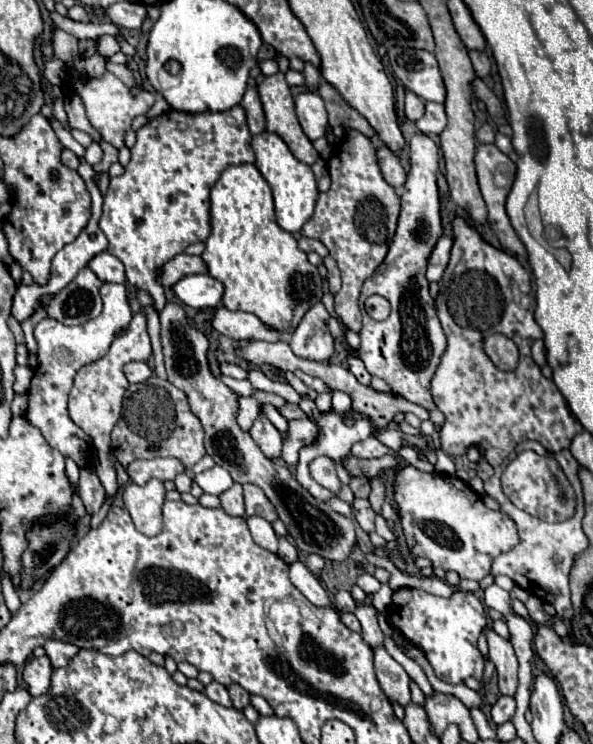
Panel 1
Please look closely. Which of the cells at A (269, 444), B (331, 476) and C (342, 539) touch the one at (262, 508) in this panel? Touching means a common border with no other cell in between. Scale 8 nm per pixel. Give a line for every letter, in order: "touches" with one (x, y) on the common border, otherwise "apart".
A: apart
B: apart
C: touches (264, 495)

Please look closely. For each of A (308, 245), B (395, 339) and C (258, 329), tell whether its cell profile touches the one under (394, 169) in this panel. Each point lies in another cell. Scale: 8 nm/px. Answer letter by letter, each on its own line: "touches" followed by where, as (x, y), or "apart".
A: apart
B: touches (404, 182)
C: apart

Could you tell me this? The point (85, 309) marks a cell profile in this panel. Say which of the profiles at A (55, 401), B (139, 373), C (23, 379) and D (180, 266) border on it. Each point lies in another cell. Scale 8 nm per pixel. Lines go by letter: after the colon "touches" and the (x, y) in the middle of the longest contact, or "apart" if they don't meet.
A: touches (85, 321)
B: apart
C: apart
D: apart

